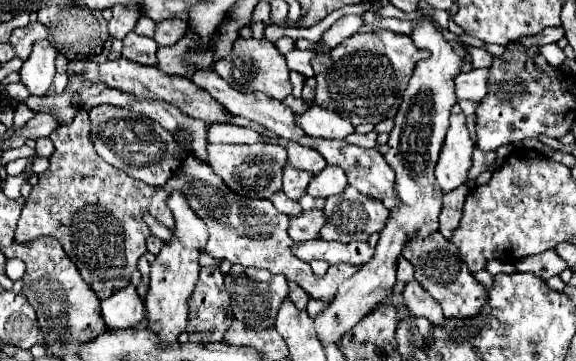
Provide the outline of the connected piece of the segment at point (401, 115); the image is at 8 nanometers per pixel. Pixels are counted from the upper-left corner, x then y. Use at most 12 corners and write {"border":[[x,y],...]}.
{"border":[[428,20],[386,162],[396,198],[376,252],[316,318],[322,344],[348,334],[396,284],[406,242],[438,232],[434,166],[462,58]]}

